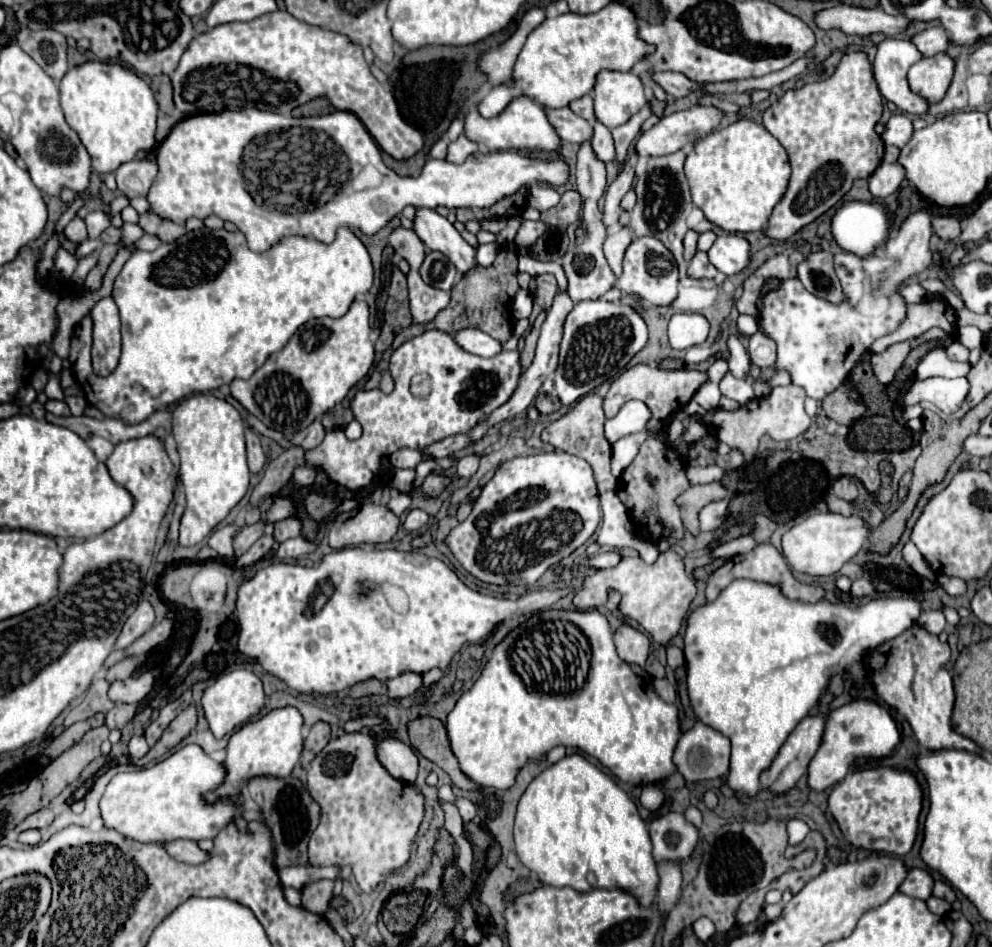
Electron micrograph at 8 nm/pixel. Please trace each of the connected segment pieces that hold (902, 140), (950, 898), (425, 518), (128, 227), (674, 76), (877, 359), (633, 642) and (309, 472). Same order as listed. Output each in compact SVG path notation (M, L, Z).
M893 114L889 122L885 124L885 132L881 134L885 146L897 146L903 148L913 134L911 118L907 114Z
M943 880L935 882L935 888L933 888L933 896L945 898L947 902L955 902L955 900L957 900L957 894L955 894L955 890L953 890L949 884L945 884Z
M411 510L411 512L407 514L405 522L403 522L403 528L409 530L409 532L413 532L413 530L425 528L427 522L429 522L429 514L427 514L427 512L423 512L423 510Z
M123 224L123 228L121 228L121 240L119 240L119 250L131 246L141 236L143 236L143 230L137 224Z
M653 72L653 80L673 98L683 98L693 88L693 82L679 72Z
M899 342L899 344L889 346L881 354L873 354L871 356L871 366L873 366L873 372L875 372L877 380L881 384L891 384L909 352L911 352L911 342Z
M623 624L615 632L615 646L617 646L617 654L623 662L645 666L647 656L649 656L649 646L651 646L649 638L645 634Z
M295 468L295 472L293 472L293 482L295 482L295 486L299 486L299 488L303 488L303 486L311 486L313 482L315 482L315 472L313 472L313 468Z

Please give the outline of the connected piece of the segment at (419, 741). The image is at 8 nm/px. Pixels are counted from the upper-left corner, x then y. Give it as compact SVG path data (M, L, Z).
M423 716L423 718L409 722L409 740L415 750L419 750L425 758L435 762L439 768L443 768L459 788L463 788L463 790L479 789L461 772L457 758L451 752L447 730L441 724L441 720Z

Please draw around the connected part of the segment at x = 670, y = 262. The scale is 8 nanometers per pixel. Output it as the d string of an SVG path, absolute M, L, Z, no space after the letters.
M641 236L629 244L623 260L623 274L615 282L619 290L623 290L625 294L635 294L655 306L669 306L677 298L677 284L679 284L677 262L673 260L669 248L661 244L661 240L657 240L655 236Z

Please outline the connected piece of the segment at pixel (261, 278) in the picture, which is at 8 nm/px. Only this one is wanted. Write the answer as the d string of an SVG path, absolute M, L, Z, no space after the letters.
M203 228L203 230L195 230L195 232L187 232L185 236L181 236L179 240L171 242L171 244L161 244L157 250L153 252L133 252L133 256L125 262L125 266L121 268L121 272L117 274L115 278L115 284L113 284L113 300L117 304L119 310L121 324L123 324L123 350L121 350L121 360L117 364L117 368L101 378L93 372L91 368L91 340L89 340L89 314L75 326L73 330L73 336L71 336L71 352L69 352L69 360L75 360L73 364L73 370L75 370L75 378L79 384L83 384L83 390L85 390L85 396L87 396L87 402L91 406L95 406L97 410L103 412L103 416L115 416L119 420L123 420L125 424L139 424L143 420L147 420L153 412L161 410L161 408L167 408L171 404L177 404L181 402L183 398L195 394L195 392L209 392L209 390L215 390L223 384L229 384L233 378L241 378L241 380L249 380L251 374L273 354L273 352L279 352L287 340L295 334L295 330L305 324L307 320L313 320L313 318L323 318L323 316L329 316L329 318L341 318L351 302L359 296L359 294L367 294L369 288L373 286L373 264L371 264L371 258L369 258L369 252L367 248L363 246L363 242L349 230L349 228L339 228L337 230L337 238L335 242L331 244L321 244L319 240L315 238L305 238L305 236L289 236L289 238L283 238L277 246L273 246L269 252L263 252L263 254L255 254L247 248L247 242L245 242L245 236L237 230L237 232L227 232L227 230L209 230L209 228Z

